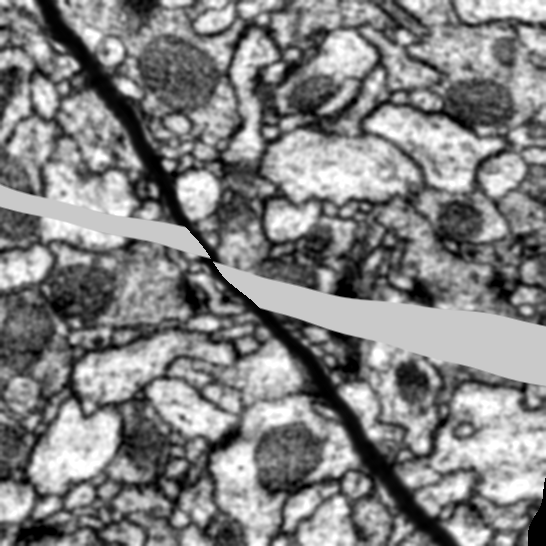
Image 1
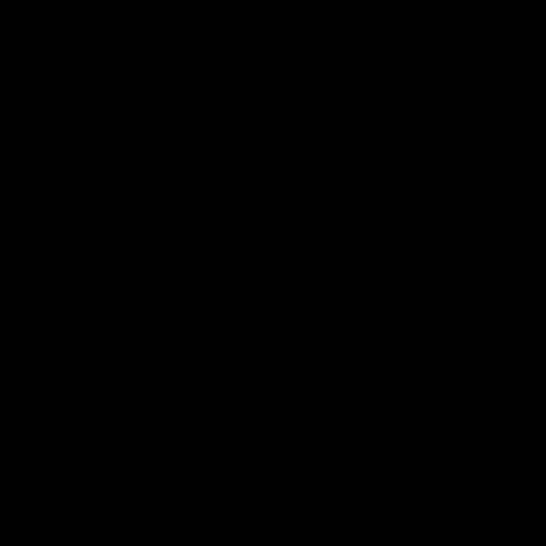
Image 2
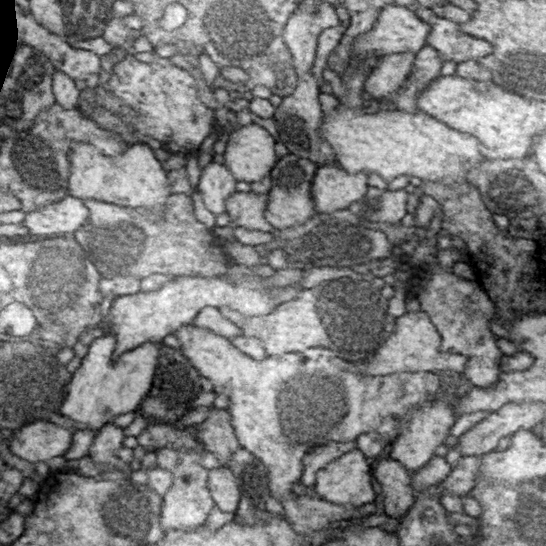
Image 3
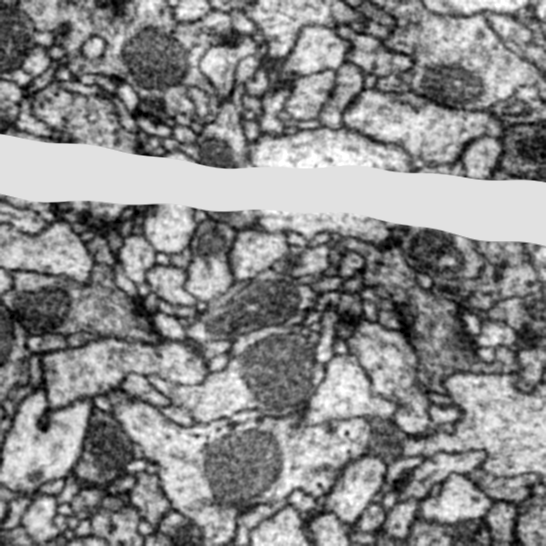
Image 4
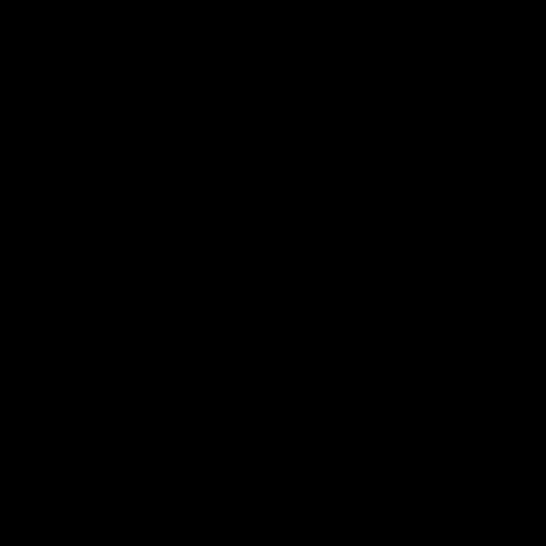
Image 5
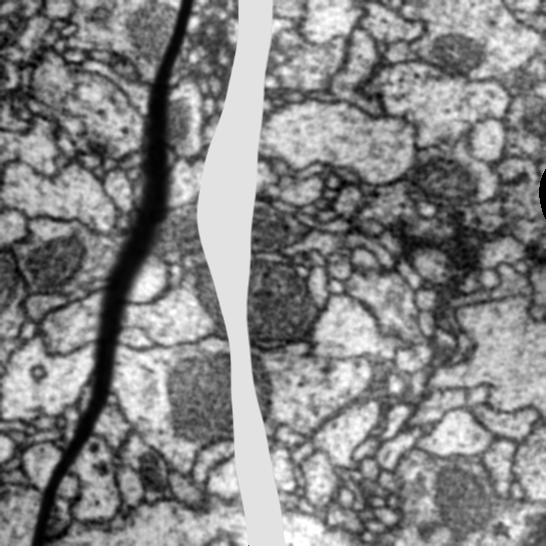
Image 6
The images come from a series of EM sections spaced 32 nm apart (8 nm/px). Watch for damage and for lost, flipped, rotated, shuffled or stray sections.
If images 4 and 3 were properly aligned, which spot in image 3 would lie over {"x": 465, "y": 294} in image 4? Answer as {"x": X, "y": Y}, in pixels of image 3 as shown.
{"x": 543, "y": 232}

